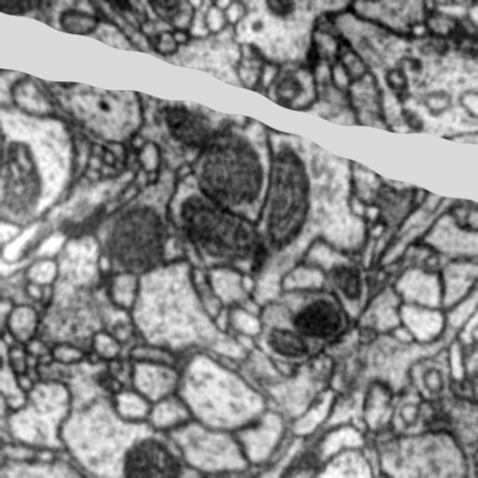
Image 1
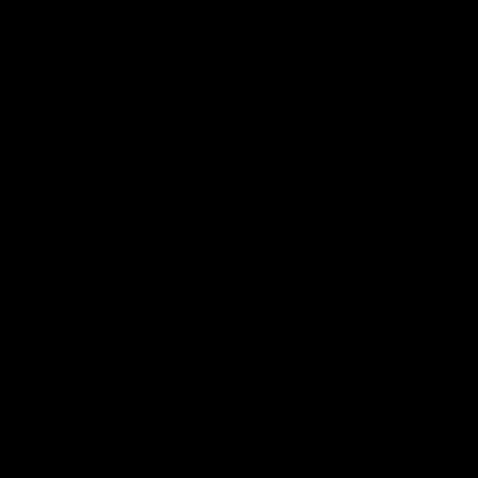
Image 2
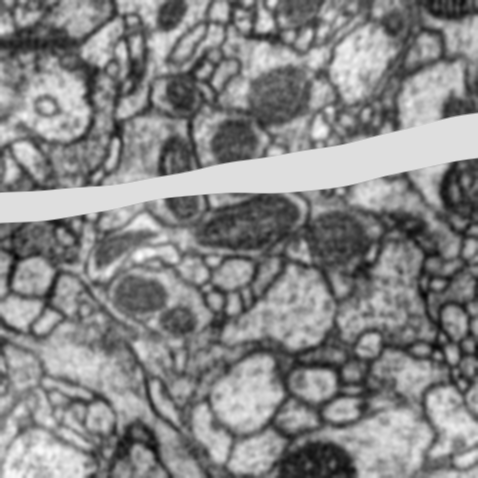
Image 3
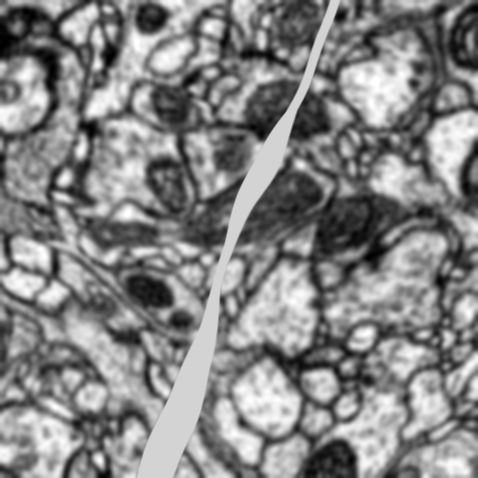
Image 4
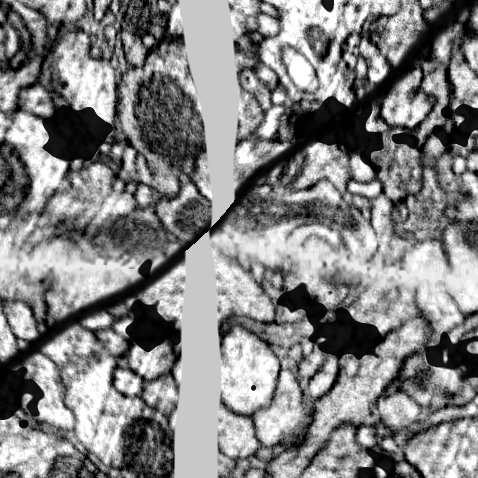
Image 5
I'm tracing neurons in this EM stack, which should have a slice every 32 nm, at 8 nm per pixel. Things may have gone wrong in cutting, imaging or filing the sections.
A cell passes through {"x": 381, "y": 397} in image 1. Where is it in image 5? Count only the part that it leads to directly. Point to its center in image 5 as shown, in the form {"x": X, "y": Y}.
{"x": 399, "y": 412}

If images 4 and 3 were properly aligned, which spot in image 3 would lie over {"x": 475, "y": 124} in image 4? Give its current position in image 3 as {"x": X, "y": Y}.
{"x": 443, "y": 83}

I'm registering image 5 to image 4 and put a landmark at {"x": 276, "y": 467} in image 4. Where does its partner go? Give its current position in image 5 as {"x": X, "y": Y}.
{"x": 240, "y": 442}

